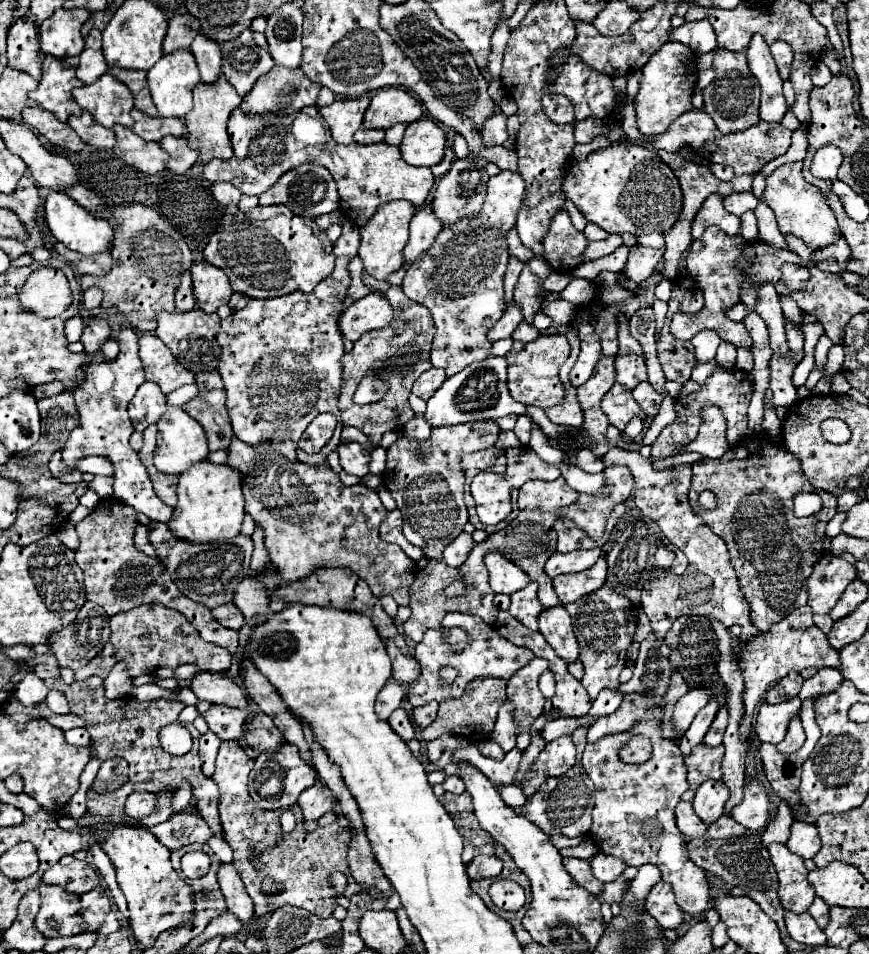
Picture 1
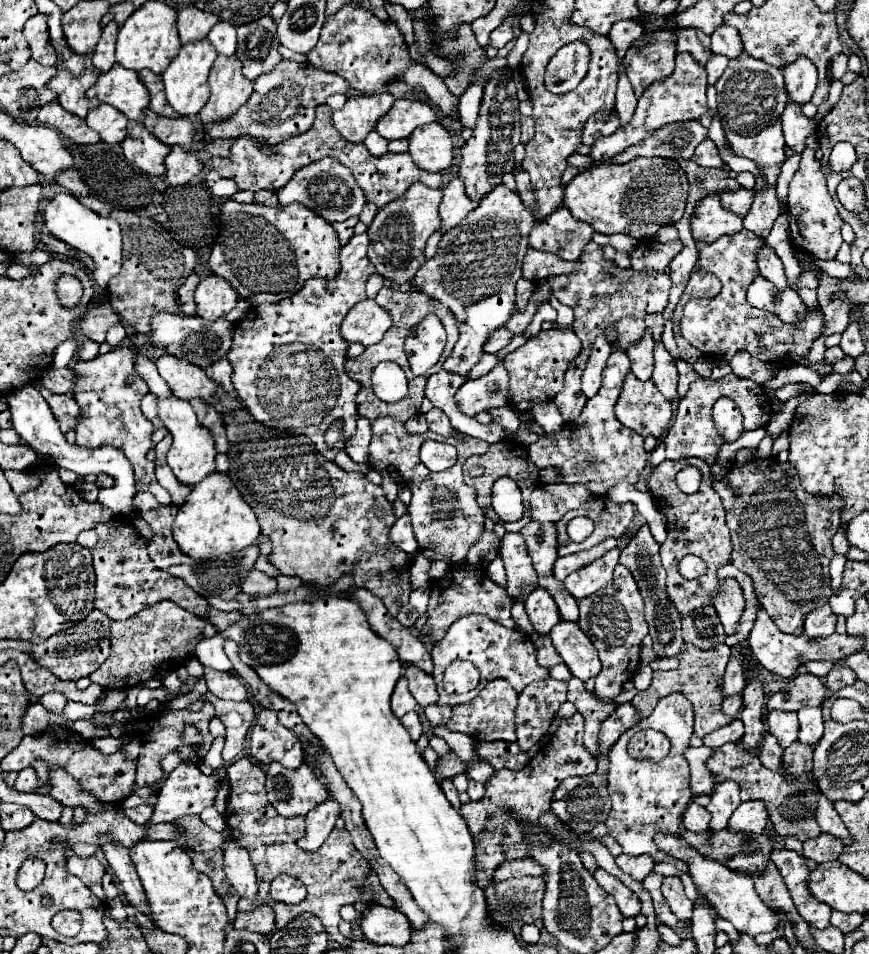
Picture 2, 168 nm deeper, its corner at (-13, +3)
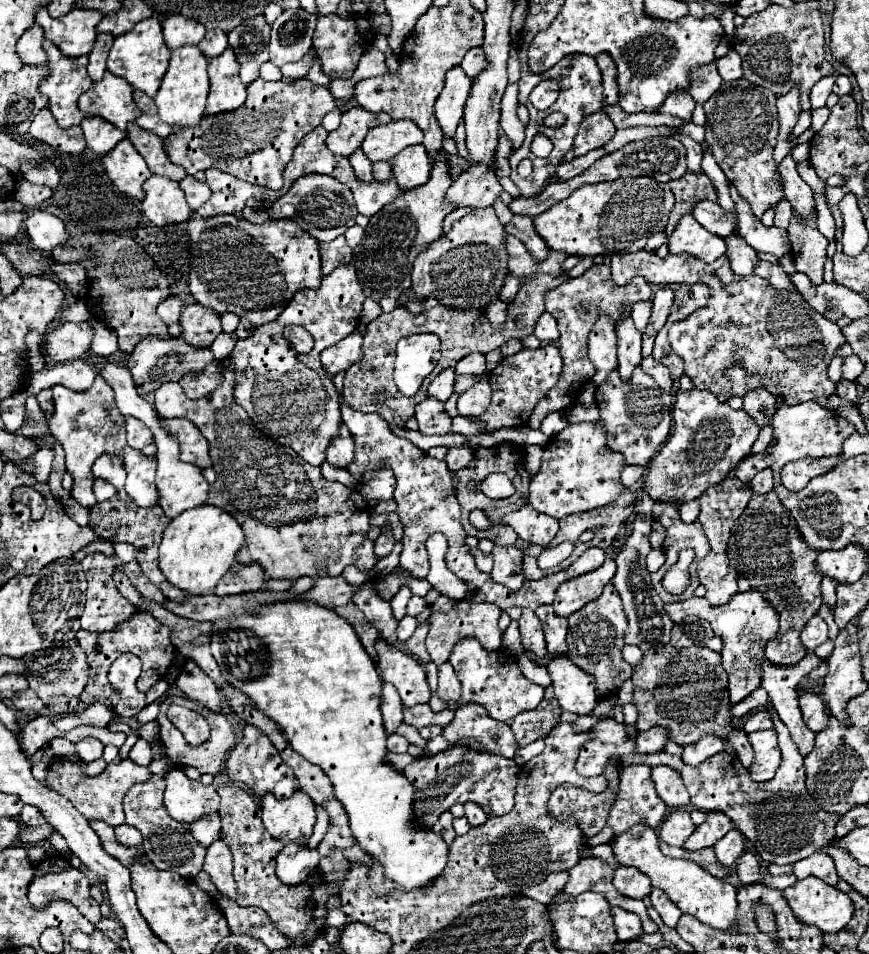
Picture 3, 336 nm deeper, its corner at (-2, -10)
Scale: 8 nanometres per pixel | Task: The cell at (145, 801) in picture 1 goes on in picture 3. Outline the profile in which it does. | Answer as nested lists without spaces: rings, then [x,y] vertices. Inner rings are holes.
[[[118,825],[118,827],[114,827],[114,831],[116,831],[116,839],[120,843],[126,843],[128,847],[134,847],[134,845],[142,843],[140,831],[134,829],[134,827],[130,827],[130,825]]]

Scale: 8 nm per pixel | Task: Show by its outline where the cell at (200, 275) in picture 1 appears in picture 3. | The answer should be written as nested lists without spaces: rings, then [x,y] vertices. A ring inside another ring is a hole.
[[[200,303],[184,307],[180,325],[182,325],[182,337],[194,347],[210,347],[212,341],[222,333],[220,313]]]

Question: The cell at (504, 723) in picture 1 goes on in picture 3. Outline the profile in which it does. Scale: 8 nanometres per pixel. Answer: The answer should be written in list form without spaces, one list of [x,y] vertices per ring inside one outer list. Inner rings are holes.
[[[552,687],[546,689],[546,693],[552,693],[552,699],[550,697],[544,697],[542,703],[536,707],[536,709],[530,709],[530,711],[520,711],[510,727],[516,735],[516,743],[518,747],[524,747],[532,741],[536,741],[538,737],[542,735],[548,735],[552,727],[556,727],[558,723],[558,717],[562,713],[562,707],[558,707],[558,701],[554,699],[554,691]]]

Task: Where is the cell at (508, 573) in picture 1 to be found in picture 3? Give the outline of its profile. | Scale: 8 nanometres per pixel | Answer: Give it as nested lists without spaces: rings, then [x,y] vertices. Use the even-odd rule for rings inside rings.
[[[512,545],[512,547],[494,547],[494,569],[492,569],[492,579],[496,583],[506,585],[512,591],[518,591],[524,585],[524,575],[522,575],[522,549]]]

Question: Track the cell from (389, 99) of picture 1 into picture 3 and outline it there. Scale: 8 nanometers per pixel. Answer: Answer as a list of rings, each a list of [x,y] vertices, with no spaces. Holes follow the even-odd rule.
[[[400,119],[372,127],[362,143],[362,151],[370,161],[390,161],[402,149],[416,143],[422,143],[422,129],[410,119]]]

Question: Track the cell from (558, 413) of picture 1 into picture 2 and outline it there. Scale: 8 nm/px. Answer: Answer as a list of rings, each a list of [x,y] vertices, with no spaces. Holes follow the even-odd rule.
[[[589,242],[581,254],[581,268],[575,270],[573,274],[563,274],[563,276],[553,276],[547,278],[553,296],[573,308],[575,312],[575,322],[573,322],[573,332],[581,340],[581,354],[569,364],[569,370],[565,372],[565,384],[559,394],[555,394],[553,402],[559,408],[561,416],[565,422],[575,420],[587,398],[581,392],[581,374],[585,370],[585,364],[589,360],[593,342],[597,336],[601,336],[607,328],[615,328],[617,342],[615,346],[626,350],[631,344],[637,342],[643,332],[645,332],[645,316],[651,312],[663,312],[667,306],[667,296],[671,288],[671,280],[667,272],[635,272],[633,268],[619,268],[613,260],[607,260],[603,256],[603,246]]]

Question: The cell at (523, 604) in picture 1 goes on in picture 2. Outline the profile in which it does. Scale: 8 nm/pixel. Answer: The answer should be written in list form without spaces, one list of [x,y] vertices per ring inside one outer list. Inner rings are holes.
[[[537,588],[525,600],[525,610],[527,610],[529,620],[533,622],[537,634],[549,634],[549,630],[561,620],[559,610],[545,588]]]

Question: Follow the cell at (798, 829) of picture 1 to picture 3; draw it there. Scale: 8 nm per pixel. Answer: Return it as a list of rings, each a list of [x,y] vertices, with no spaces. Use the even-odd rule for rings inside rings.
[[[818,851],[818,853],[794,863],[794,875],[798,879],[806,879],[806,877],[814,875],[814,877],[820,877],[822,881],[826,881],[828,885],[836,885],[836,881],[838,881],[834,861],[824,851]]]

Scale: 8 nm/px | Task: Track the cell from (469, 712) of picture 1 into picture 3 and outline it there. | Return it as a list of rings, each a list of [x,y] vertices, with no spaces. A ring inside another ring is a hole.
[[[468,703],[456,709],[454,719],[442,729],[448,745],[462,745],[464,739],[474,739],[486,753],[514,757],[516,739],[508,723],[496,721],[478,703]]]

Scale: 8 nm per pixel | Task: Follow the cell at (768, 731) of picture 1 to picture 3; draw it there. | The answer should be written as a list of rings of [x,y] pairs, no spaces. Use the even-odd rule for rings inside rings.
[[[774,729],[754,731],[748,735],[754,747],[754,763],[750,767],[750,775],[754,781],[768,781],[774,777],[780,765],[780,747]]]

